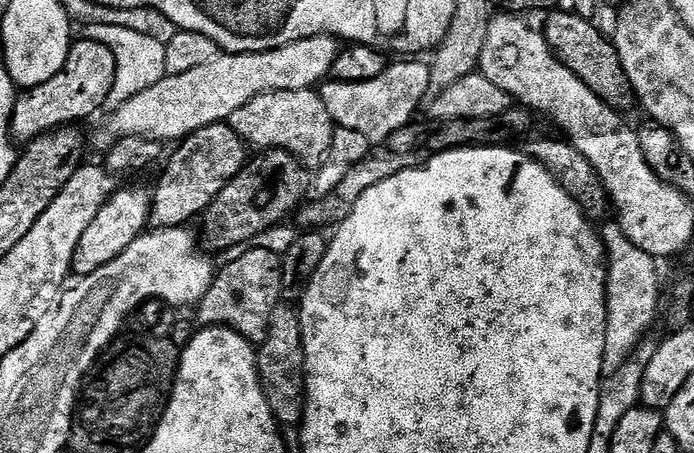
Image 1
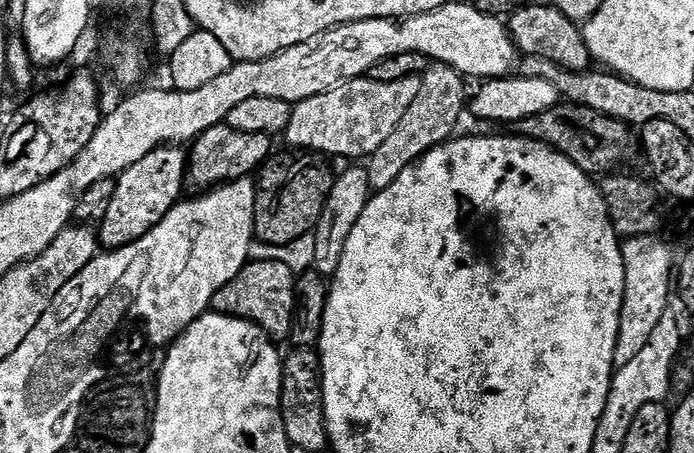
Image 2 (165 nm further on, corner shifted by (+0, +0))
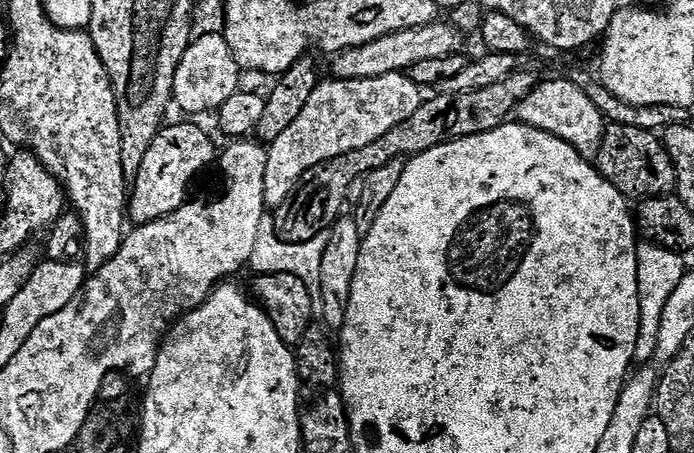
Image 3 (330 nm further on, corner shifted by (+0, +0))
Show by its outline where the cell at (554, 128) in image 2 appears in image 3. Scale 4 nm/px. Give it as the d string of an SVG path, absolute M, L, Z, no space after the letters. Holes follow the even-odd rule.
M609 123L595 158L596 169L613 184L625 198L647 198L669 195L676 187L674 162L666 154L663 139L655 131Z

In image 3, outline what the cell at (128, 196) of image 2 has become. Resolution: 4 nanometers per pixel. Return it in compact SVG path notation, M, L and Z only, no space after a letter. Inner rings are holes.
M172 124L161 127L160 133L150 142L150 150L146 150L146 158L142 158L142 166L138 166L138 174L131 181L130 195L126 216L133 225L149 224L161 220L163 216L170 216L176 212L189 199L188 187L192 179L218 156L218 147L196 124Z

